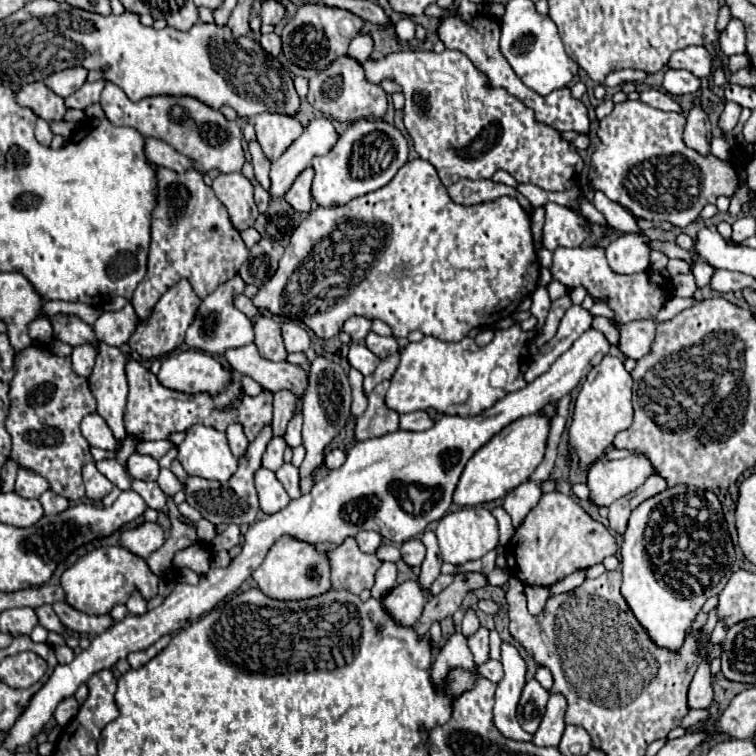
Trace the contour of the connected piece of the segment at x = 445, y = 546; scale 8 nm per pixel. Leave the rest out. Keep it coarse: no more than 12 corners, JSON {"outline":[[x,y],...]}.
{"outline":[[459,508],[437,528],[441,558],[461,566],[499,544],[487,508]]}

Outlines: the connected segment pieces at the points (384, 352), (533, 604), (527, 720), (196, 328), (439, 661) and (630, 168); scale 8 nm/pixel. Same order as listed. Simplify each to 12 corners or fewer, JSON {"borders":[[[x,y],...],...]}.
{"borders":[[[367,334],[365,344],[379,358],[399,350],[393,336]],[[525,586],[527,608],[533,616],[543,612],[547,588]],[[533,678],[517,706],[523,730],[535,734],[549,692]],[[245,282],[221,284],[201,302],[185,344],[223,354],[253,342],[233,306]],[[453,634],[435,658],[431,678],[441,684],[453,664],[473,668],[463,634]],[[641,100],[599,124],[585,196],[689,226],[733,196],[735,164]]]}

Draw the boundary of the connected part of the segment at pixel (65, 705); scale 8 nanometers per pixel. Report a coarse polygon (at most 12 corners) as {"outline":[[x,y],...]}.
{"outline":[[65,698],[53,716],[59,726],[75,718],[79,702]]}

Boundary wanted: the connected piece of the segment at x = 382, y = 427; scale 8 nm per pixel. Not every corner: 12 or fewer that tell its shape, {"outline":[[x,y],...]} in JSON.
{"outline":[[389,382],[369,394],[355,422],[355,442],[399,430],[399,414],[383,404]]}

